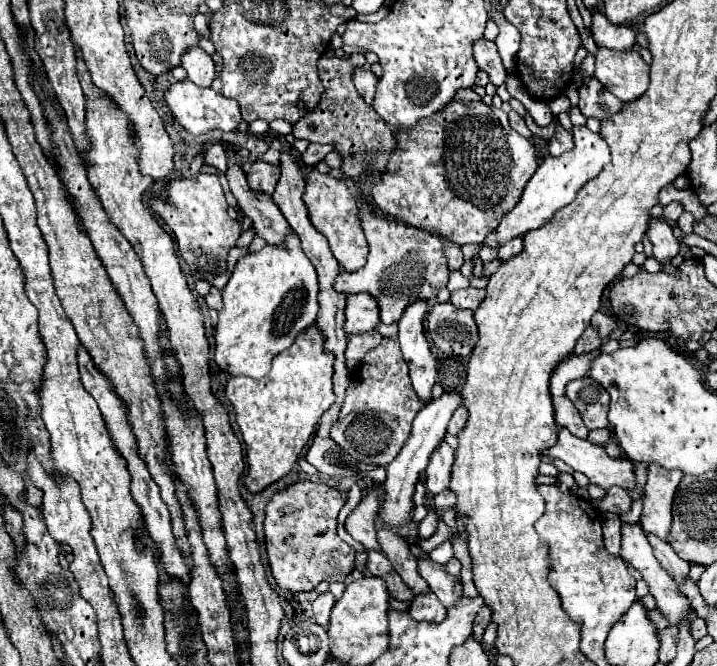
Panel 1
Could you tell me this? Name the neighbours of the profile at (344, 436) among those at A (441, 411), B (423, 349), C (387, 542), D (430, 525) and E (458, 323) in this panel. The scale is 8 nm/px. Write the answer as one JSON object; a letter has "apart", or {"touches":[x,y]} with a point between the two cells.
{"A":{"touches":[407,437]},"B":{"touches":[408,372]},"C":"apart","D":"apart","E":"apart"}

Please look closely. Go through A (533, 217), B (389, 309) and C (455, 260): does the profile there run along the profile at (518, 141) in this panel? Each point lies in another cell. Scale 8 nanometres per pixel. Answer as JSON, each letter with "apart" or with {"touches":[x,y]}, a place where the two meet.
{"A":{"touches":[519,198]},"B":{"touches":[402,221]},"C":{"touches":[453,243]}}

